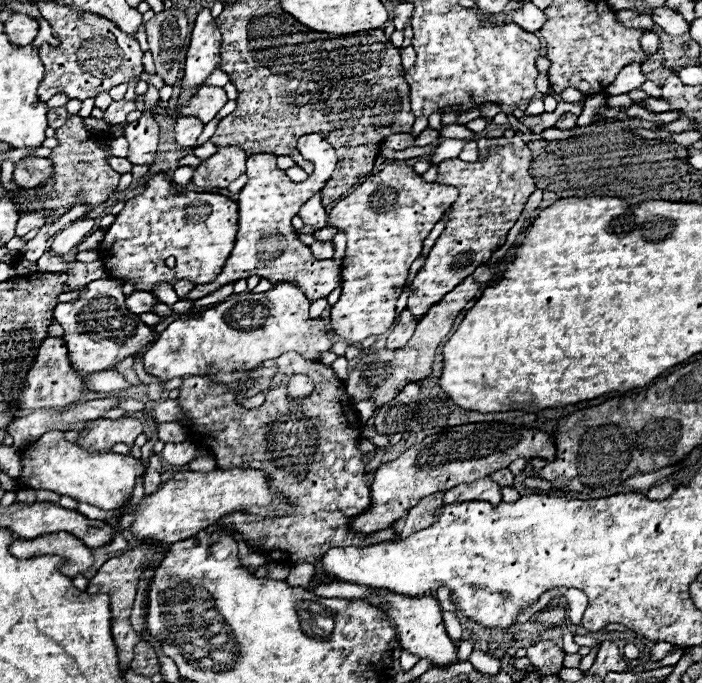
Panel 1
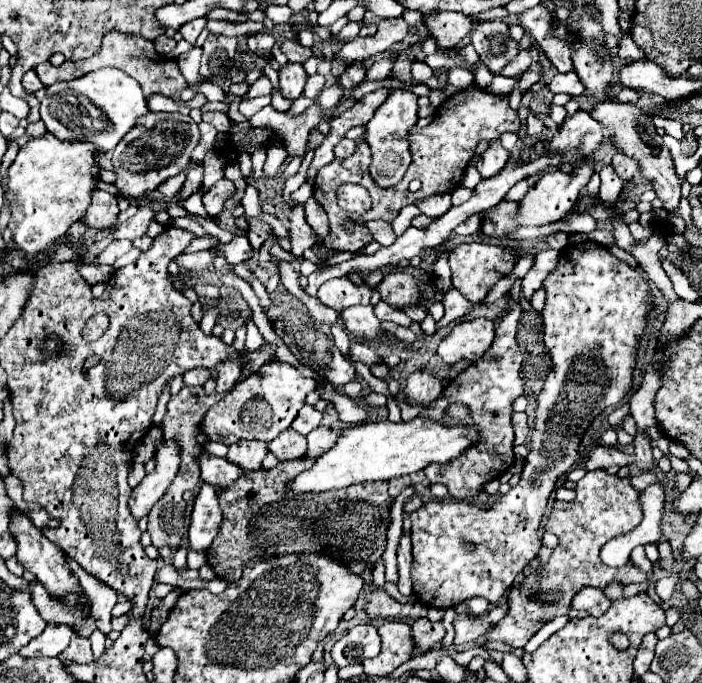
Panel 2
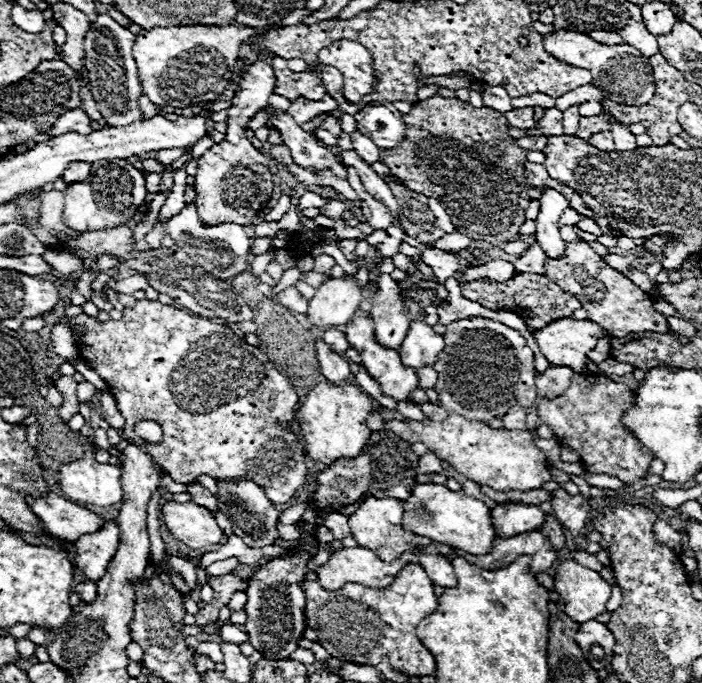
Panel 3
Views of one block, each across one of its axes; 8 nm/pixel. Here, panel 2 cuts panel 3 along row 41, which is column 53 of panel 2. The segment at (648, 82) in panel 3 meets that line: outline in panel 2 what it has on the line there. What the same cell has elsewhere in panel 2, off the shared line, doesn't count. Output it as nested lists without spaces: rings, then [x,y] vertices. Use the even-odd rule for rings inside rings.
[[[14,512],[10,516],[10,532],[14,536],[14,540],[18,542],[18,552],[16,552],[16,558],[18,562],[24,566],[24,570],[32,572],[36,576],[36,580],[40,580],[48,592],[52,592],[54,596],[64,596],[68,592],[80,592],[82,594],[82,588],[78,584],[78,578],[70,572],[68,564],[66,564],[66,558],[64,558],[64,552],[52,544],[40,528],[36,528],[30,520],[28,514],[24,512]]]

